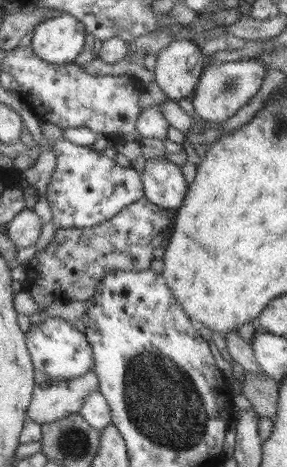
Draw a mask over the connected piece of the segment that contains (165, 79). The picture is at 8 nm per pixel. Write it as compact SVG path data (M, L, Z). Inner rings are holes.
M174 39L156 53L153 79L166 95L175 102L191 96L202 75L206 50L187 39Z

